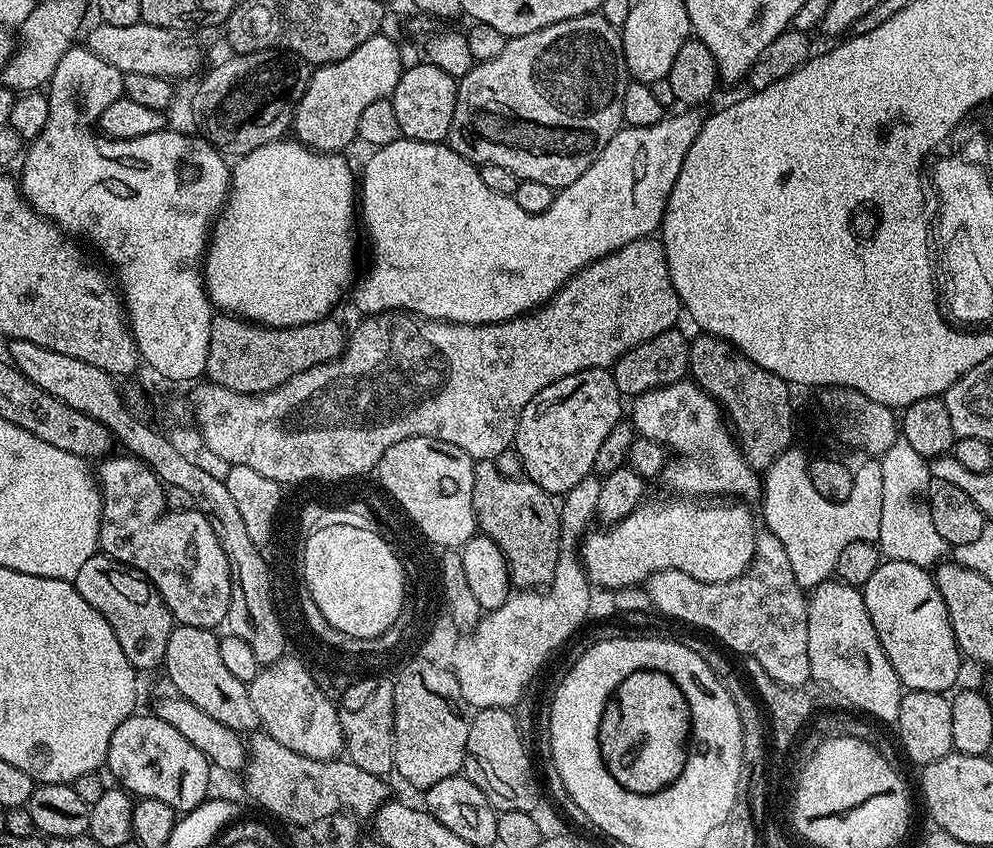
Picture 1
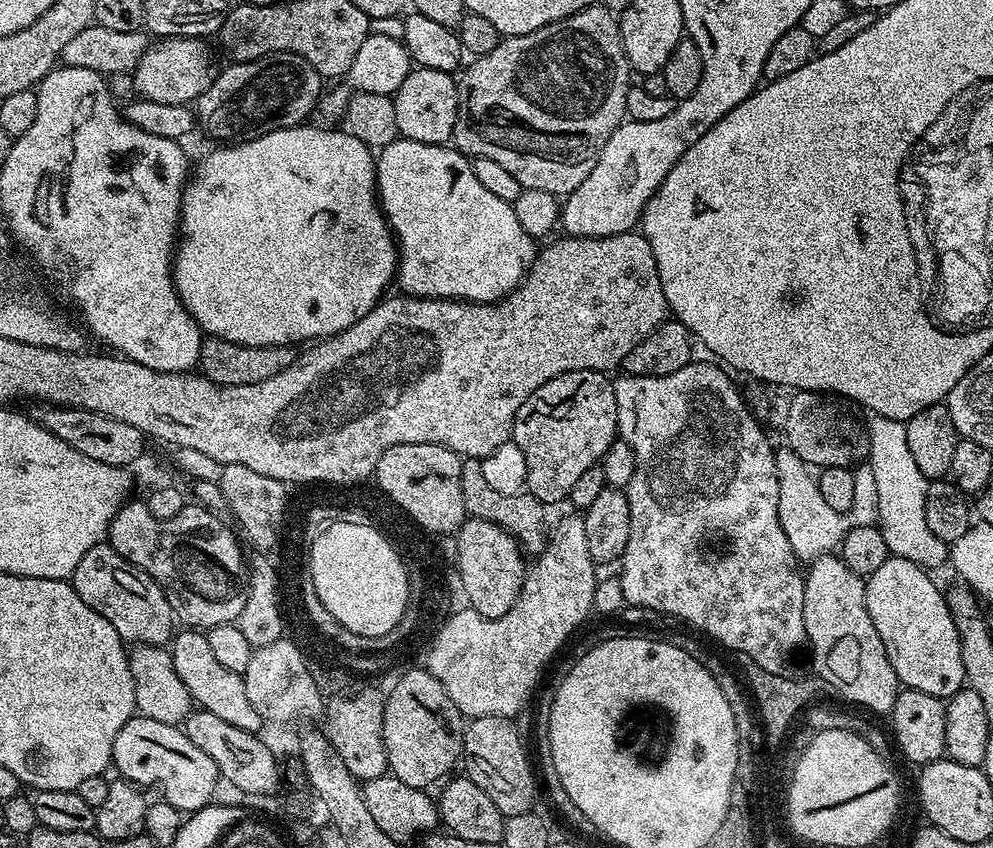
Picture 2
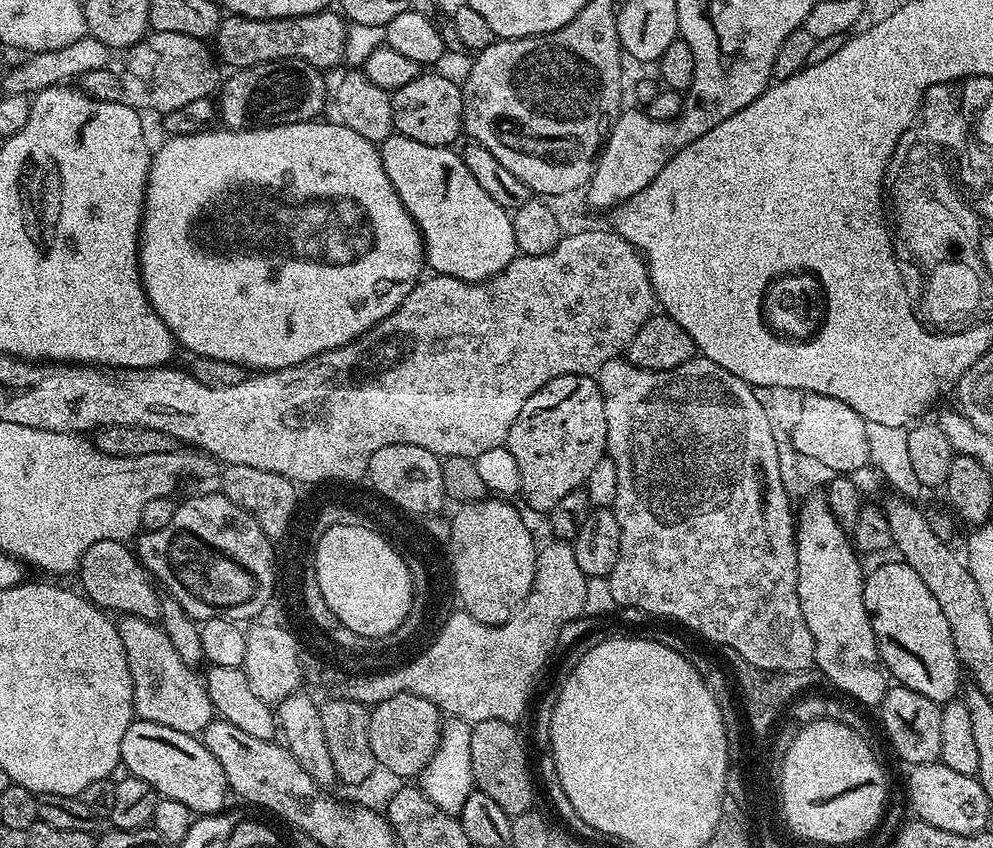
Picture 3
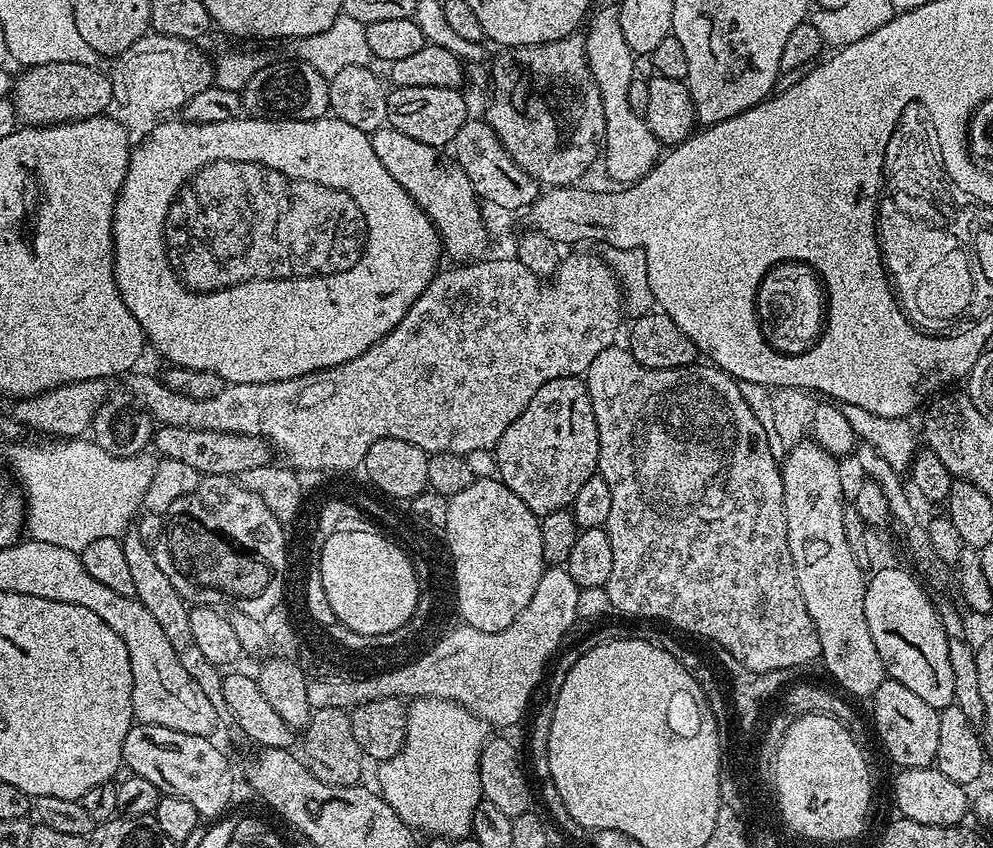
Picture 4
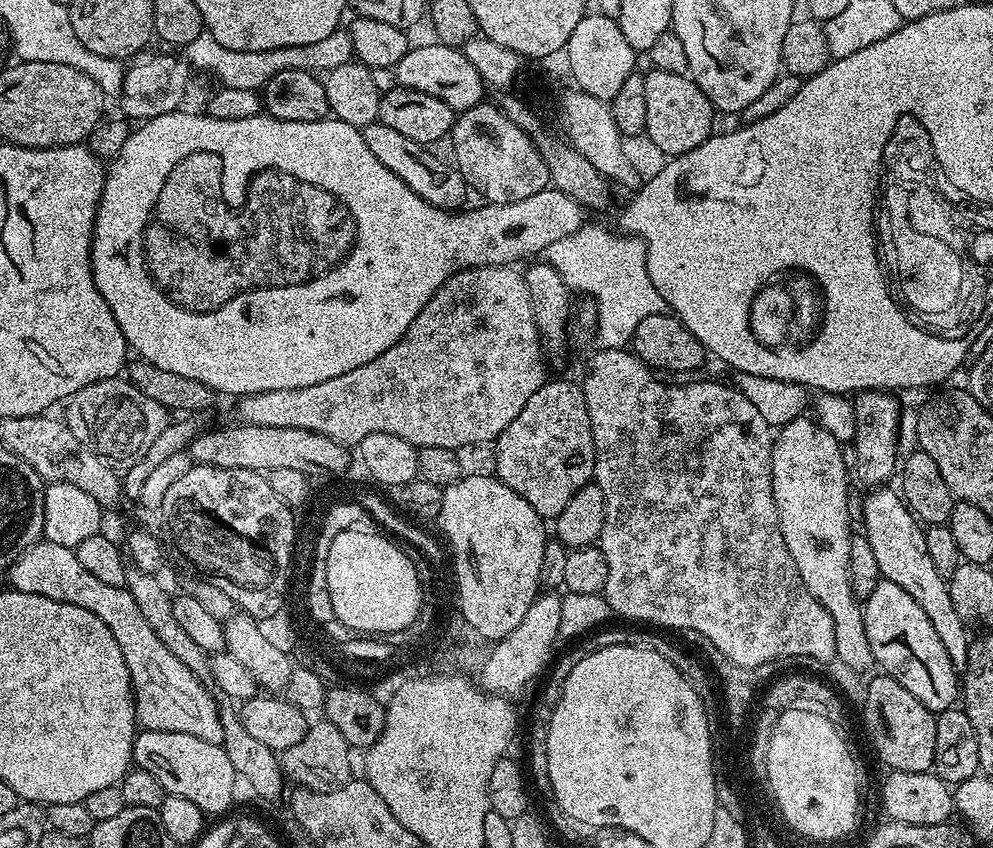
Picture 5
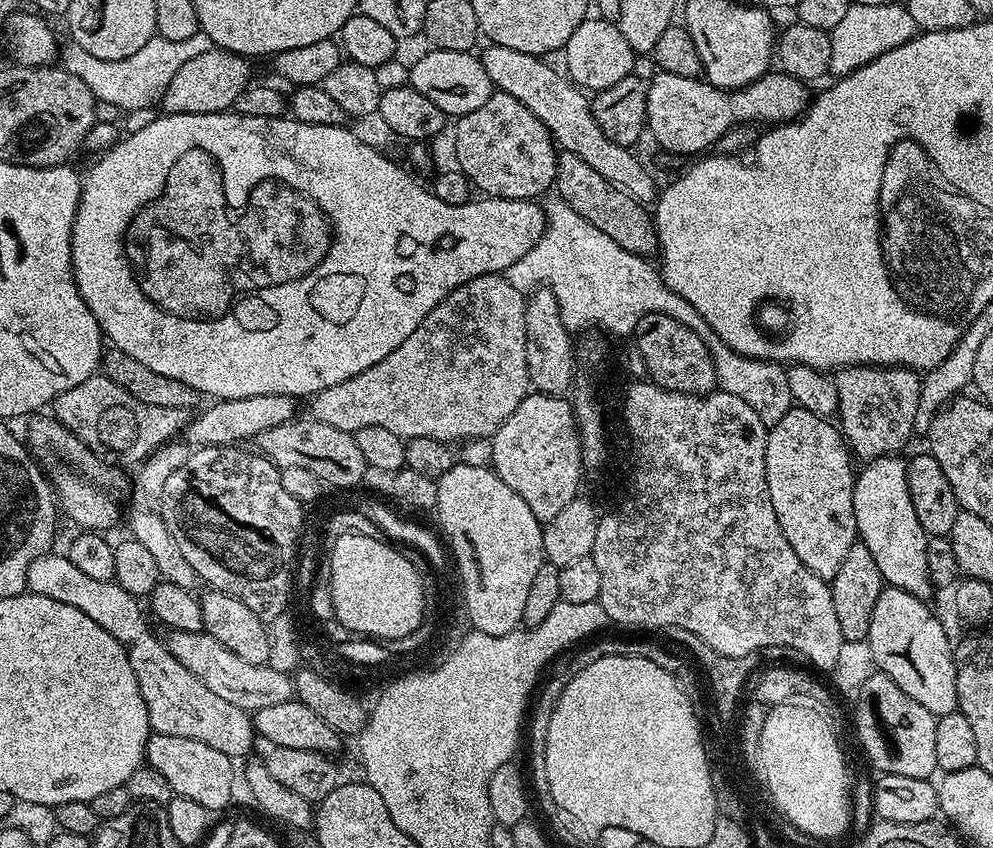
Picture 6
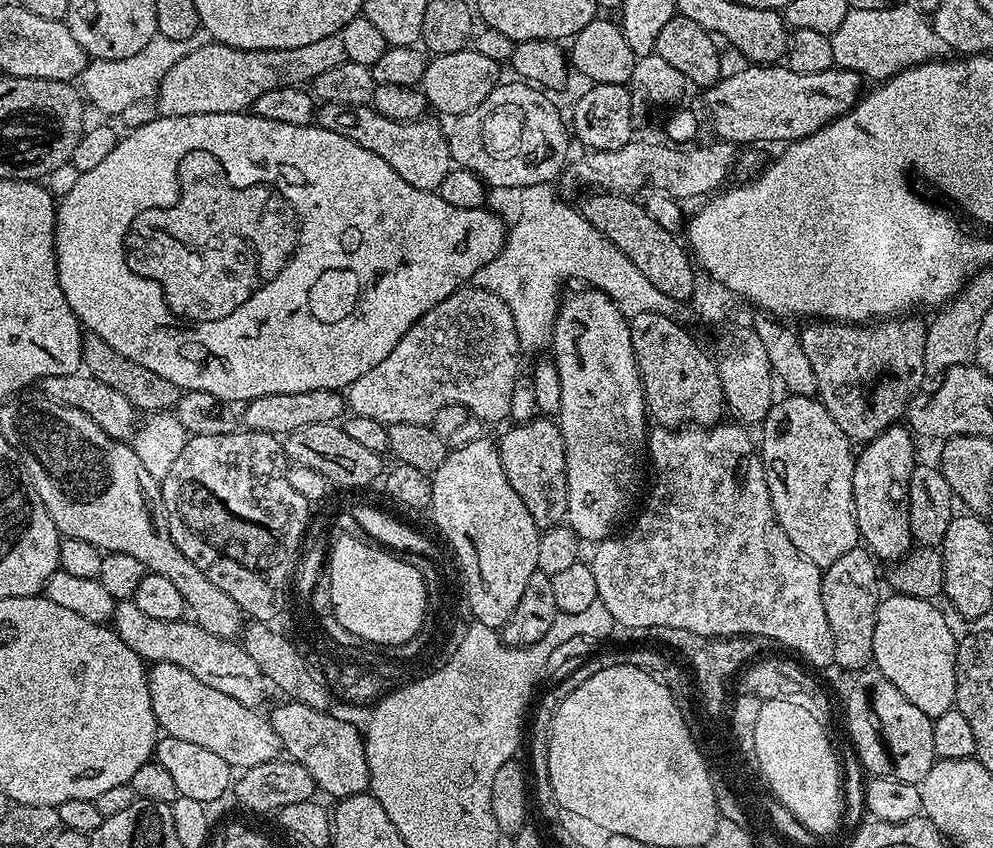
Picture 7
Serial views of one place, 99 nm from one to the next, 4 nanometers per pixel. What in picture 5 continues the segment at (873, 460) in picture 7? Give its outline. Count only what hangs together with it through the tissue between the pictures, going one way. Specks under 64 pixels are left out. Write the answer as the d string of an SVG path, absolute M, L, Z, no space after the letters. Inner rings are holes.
M881 486L871 489L864 500L864 528L862 534L874 549L874 559L878 561L878 570L883 579L894 582L894 586L902 586L922 611L930 618L930 626L934 626L942 647L946 650L946 658L956 667L957 673L966 670L966 654L970 643L969 625L964 624L954 612L950 602L948 580L938 574L934 566L934 558L926 550L925 529L916 515L908 509L903 495L895 487Z

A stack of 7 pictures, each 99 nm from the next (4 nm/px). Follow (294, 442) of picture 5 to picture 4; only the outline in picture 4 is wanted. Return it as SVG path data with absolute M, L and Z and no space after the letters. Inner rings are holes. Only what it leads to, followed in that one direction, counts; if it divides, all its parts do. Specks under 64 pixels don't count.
M169 424L155 429L154 448L157 448L155 451L163 459L187 464L204 476L230 477L235 477L246 470L255 470L257 466L271 464L273 450L272 445L261 436L243 436L218 430L190 430L175 428Z

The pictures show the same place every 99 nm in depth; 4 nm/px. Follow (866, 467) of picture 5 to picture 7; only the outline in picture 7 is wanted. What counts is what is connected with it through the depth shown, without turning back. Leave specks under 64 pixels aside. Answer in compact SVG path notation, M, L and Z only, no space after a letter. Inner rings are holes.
M904 314L899 318L889 318L868 322L861 326L856 322L833 322L821 319L808 322L798 335L802 350L810 360L811 369L817 379L815 395L820 404L826 406L830 418L838 422L838 430L857 445L863 446L868 441L878 438L887 428L893 427L896 420L905 415L908 402L917 395L919 386L926 380L924 371L924 351L928 324L920 321L916 314Z

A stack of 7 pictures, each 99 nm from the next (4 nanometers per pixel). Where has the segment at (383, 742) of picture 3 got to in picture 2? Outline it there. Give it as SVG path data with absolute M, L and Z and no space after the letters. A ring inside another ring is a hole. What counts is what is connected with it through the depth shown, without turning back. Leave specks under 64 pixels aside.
M427 667L412 668L387 693L382 714L382 738L386 746L388 772L406 786L431 789L435 780L443 781L464 751L465 717L446 694L442 682Z

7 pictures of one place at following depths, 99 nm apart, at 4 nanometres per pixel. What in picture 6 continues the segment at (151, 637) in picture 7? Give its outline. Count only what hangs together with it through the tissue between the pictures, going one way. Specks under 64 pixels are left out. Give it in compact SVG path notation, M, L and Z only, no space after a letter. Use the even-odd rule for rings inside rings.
M169 631L166 636L166 643L170 654L207 686L211 692L218 694L230 706L238 706L244 712L254 714L258 710L266 710L266 706L278 706L278 702L286 702L293 699L294 680L290 675L279 672L268 664L255 664L246 662L234 654L234 650L226 650L218 638L214 638L208 632L173 632Z

